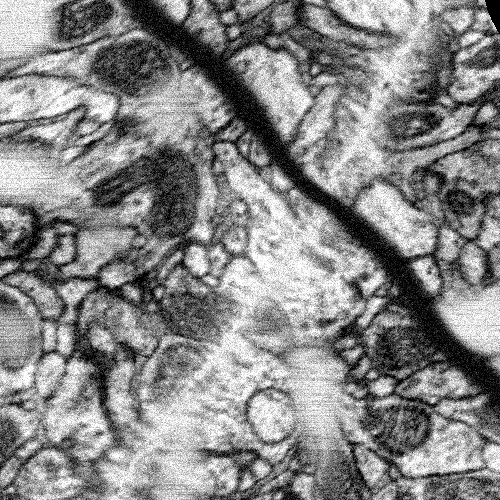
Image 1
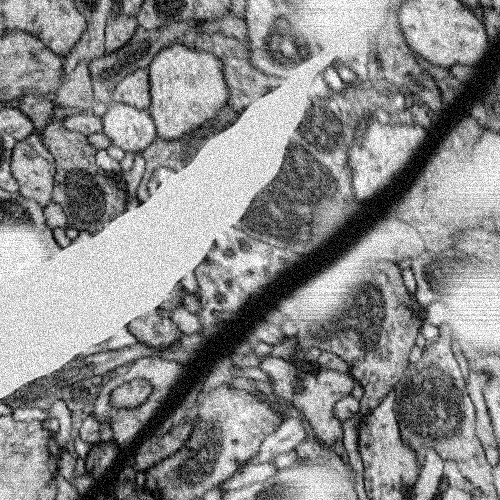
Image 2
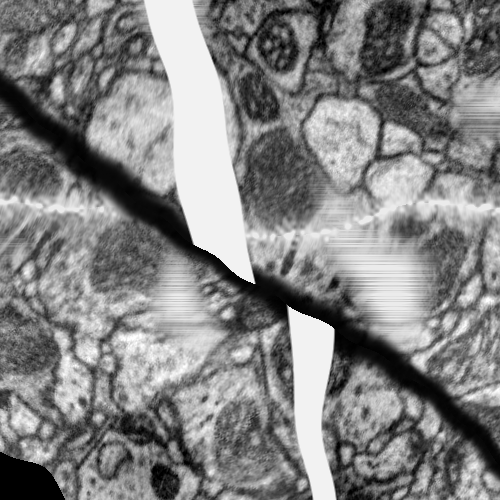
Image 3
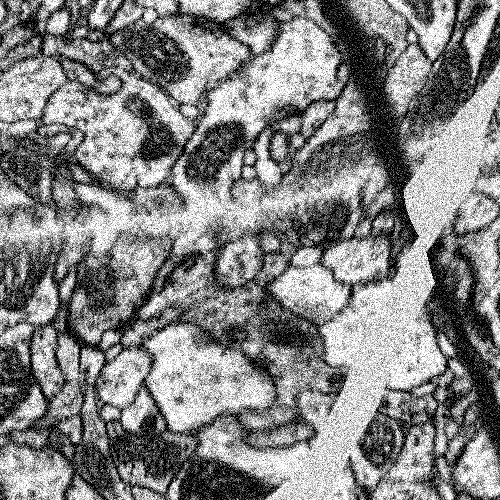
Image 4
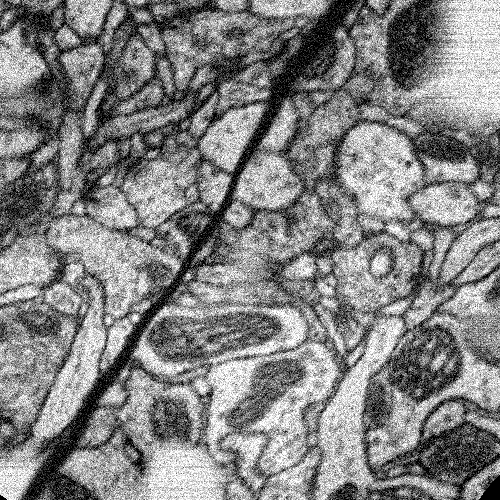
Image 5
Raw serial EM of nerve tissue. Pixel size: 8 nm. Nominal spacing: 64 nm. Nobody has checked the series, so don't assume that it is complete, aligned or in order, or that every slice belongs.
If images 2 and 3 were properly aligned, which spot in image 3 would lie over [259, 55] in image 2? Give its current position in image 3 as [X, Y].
[290, 66]

